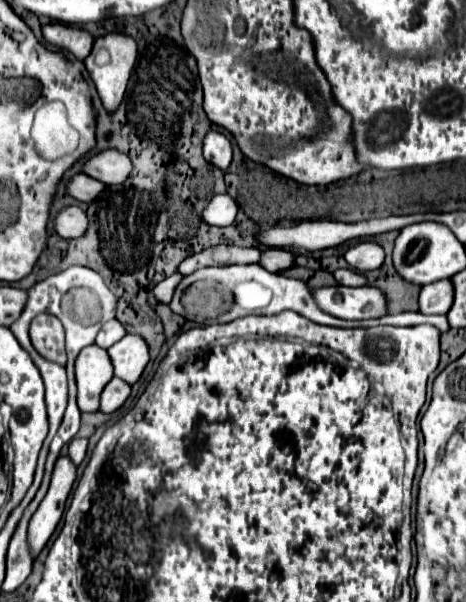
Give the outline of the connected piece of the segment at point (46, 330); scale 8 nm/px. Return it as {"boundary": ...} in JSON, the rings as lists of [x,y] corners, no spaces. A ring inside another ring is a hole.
{"boundary":[[[37,314],[31,320],[29,326],[29,334],[31,334],[31,342],[35,346],[35,350],[53,362],[59,362],[65,366],[67,356],[65,356],[65,334],[63,334],[63,326],[61,322],[53,316],[53,314]]]}

